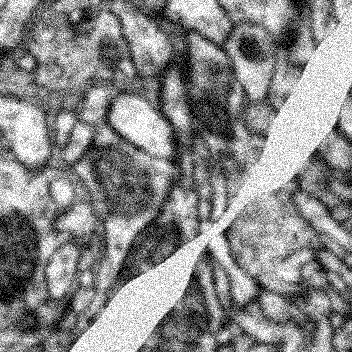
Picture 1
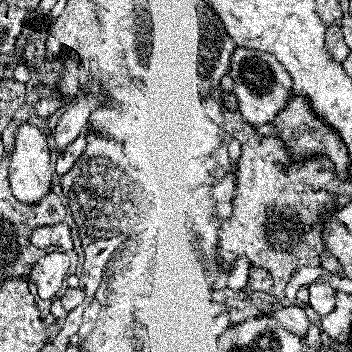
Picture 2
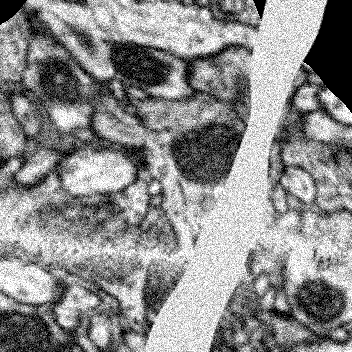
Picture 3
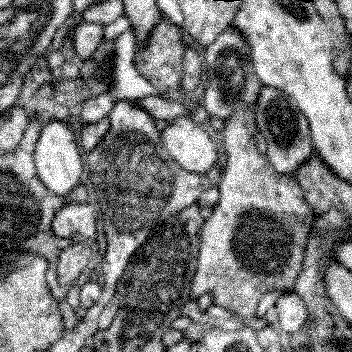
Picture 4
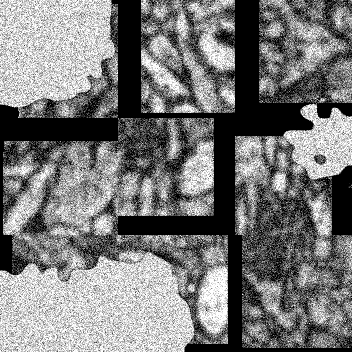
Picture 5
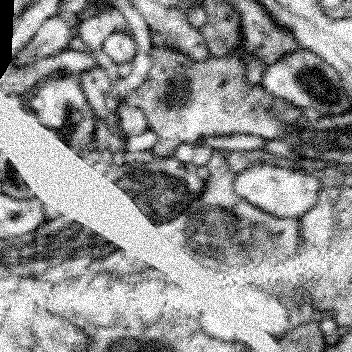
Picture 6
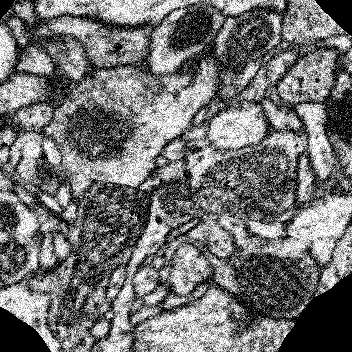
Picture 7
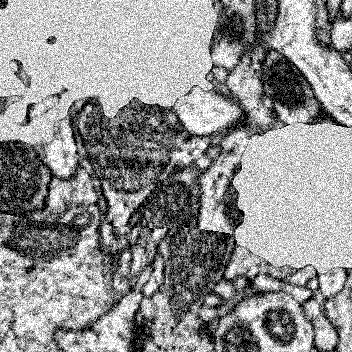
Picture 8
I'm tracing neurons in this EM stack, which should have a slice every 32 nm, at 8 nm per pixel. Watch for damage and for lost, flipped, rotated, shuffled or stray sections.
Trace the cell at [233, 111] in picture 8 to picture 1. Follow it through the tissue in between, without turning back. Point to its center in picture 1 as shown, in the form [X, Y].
[136, 119]

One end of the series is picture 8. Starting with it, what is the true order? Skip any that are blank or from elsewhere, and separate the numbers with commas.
8, 3, 4, 7, 2, 6, 5, 1

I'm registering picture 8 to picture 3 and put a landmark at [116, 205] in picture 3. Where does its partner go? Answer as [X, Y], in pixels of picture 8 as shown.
[175, 138]

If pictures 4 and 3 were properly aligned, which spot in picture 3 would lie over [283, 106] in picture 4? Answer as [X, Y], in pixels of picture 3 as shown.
[123, 52]

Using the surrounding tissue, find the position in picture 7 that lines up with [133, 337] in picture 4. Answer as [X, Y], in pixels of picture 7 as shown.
[84, 279]

